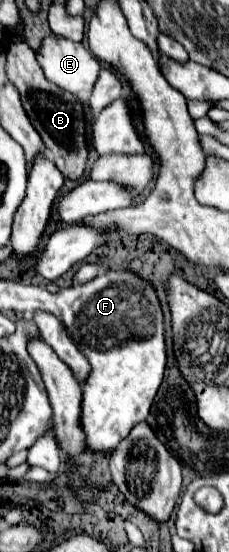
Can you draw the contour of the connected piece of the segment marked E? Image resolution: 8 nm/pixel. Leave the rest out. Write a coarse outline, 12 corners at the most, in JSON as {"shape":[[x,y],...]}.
{"shape":[[61,35],[43,39],[37,63],[73,95],[89,95],[99,61]]}

